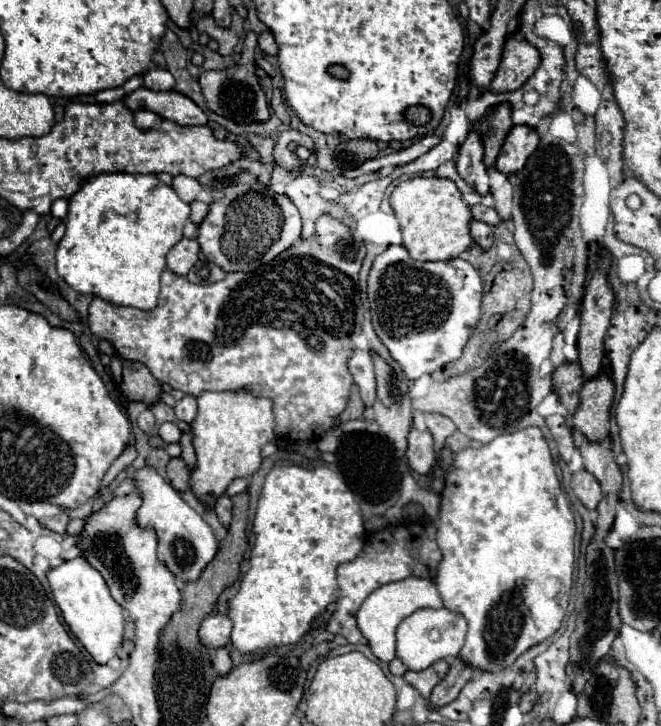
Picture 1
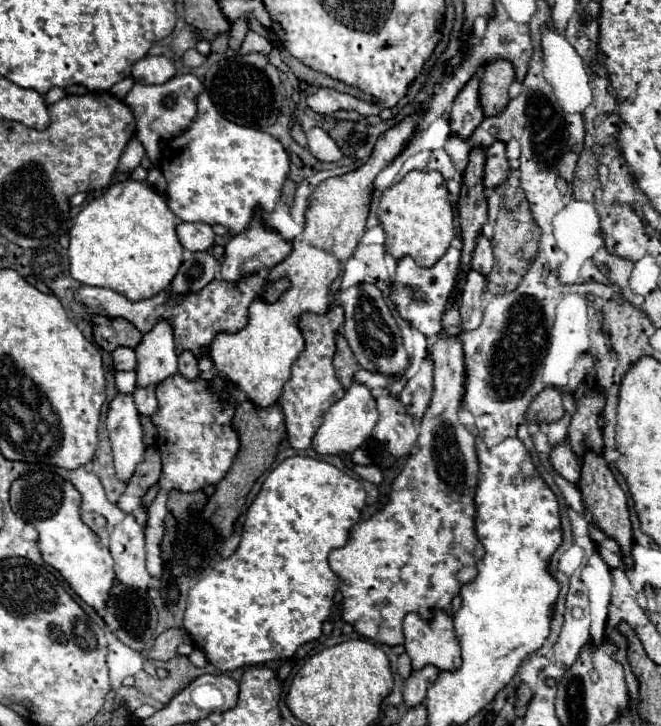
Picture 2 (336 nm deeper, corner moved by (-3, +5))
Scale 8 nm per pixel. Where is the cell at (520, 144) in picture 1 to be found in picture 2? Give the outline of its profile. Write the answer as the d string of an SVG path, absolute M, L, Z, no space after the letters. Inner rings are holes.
M495 141L487 151L485 151L485 175L483 175L483 185L487 189L499 187L509 175L509 161L505 155L505 145L501 141Z

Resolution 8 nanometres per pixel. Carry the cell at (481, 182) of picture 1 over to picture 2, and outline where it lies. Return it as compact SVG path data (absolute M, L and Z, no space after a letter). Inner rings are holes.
M479 235L479 243L473 251L473 259L471 259L471 267L481 273L481 275L489 275L491 267L493 267L493 249L491 249L491 241L483 235Z

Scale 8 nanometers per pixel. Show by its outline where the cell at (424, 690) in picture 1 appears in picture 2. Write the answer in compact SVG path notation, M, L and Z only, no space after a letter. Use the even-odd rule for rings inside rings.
M427 665L419 671L411 671L411 675L405 679L405 685L403 685L403 701L405 701L403 707L411 709L421 705L427 689L437 679L437 675L439 675L439 669L433 665Z

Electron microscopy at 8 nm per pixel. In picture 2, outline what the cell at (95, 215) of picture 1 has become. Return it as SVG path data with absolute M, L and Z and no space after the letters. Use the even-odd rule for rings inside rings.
M133 179L111 185L101 197L87 203L73 221L69 231L73 279L113 289L129 301L143 301L165 291L183 263L183 247L175 233L179 223L181 219L149 185Z

